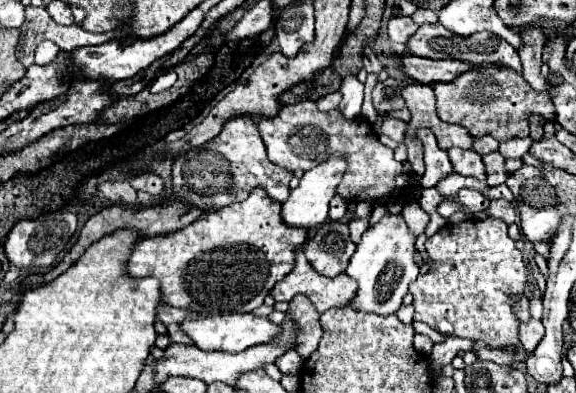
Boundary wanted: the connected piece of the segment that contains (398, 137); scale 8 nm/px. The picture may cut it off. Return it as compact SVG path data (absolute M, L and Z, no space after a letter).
M385 117L381 123L381 133L399 143L399 141L403 141L403 135L405 135L405 123L399 119L393 119L393 117Z

